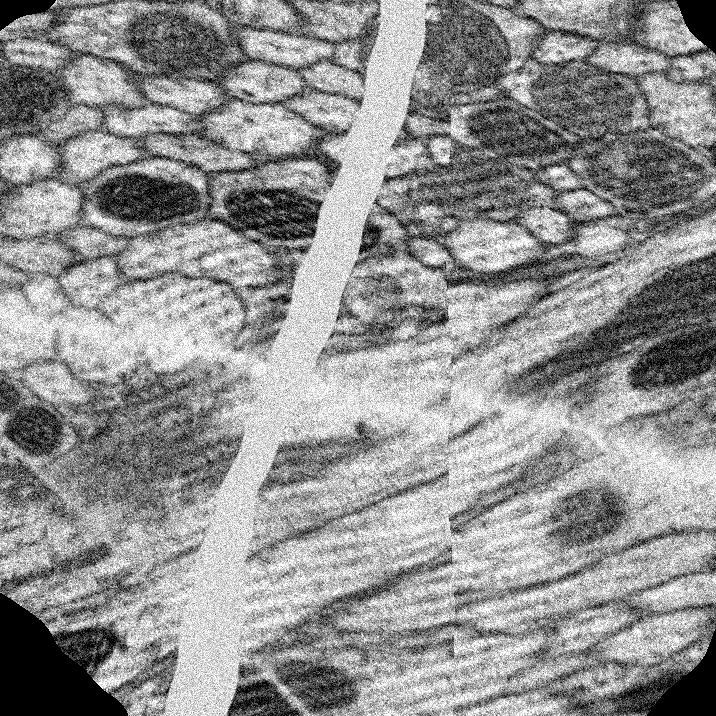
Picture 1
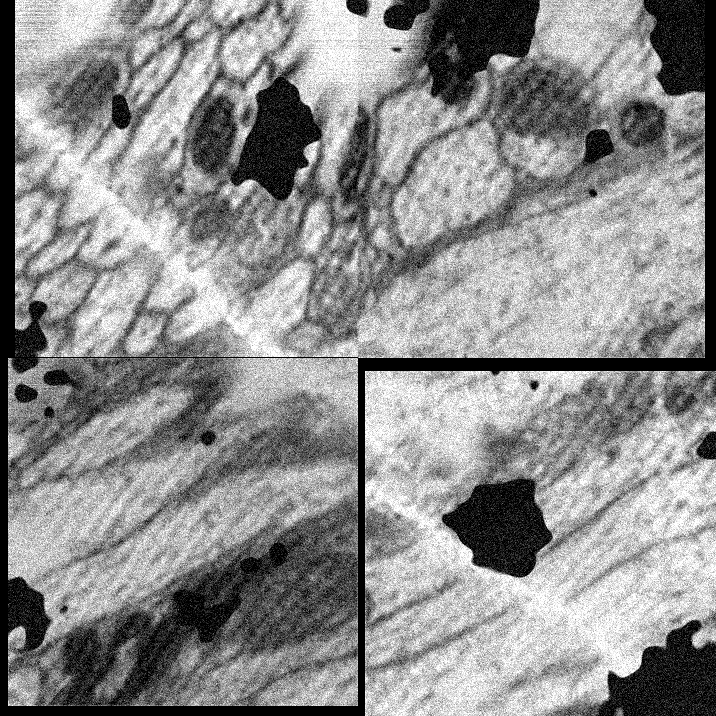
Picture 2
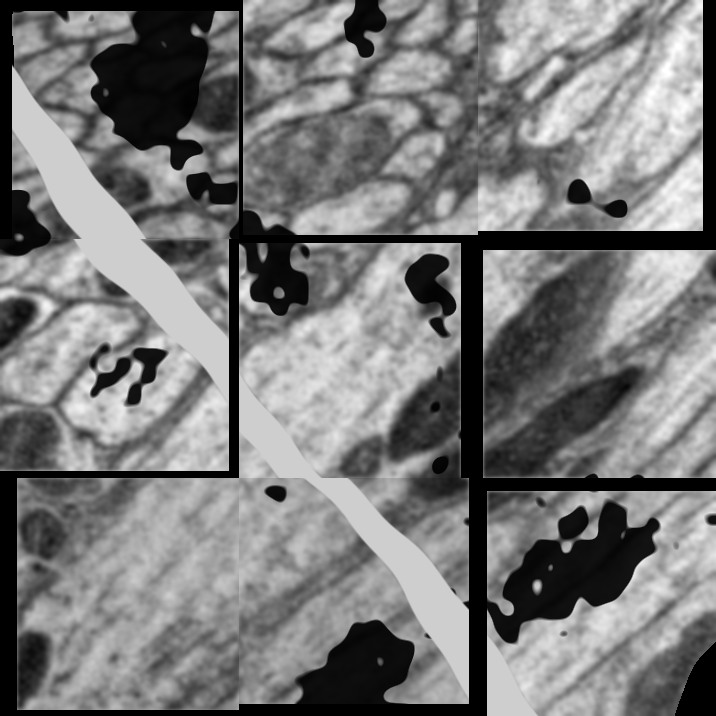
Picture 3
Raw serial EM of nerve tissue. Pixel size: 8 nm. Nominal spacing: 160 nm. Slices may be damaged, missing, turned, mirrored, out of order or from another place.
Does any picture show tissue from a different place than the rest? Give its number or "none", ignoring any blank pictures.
none

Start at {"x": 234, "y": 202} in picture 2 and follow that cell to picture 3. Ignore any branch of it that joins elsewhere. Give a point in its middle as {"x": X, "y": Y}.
{"x": 312, "y": 97}

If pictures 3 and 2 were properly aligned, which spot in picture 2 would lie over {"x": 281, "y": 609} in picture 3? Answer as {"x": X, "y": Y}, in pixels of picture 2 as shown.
{"x": 619, "y": 430}

